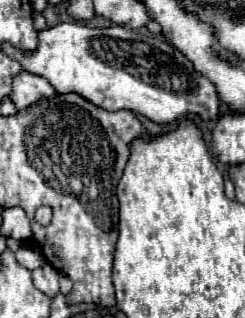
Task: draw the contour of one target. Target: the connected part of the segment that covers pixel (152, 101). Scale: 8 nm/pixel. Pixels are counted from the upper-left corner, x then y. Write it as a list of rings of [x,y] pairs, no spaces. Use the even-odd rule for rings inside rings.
[[[75,22],[57,24],[53,28],[39,32],[37,52],[33,52],[33,56],[21,56],[21,64],[25,64],[27,72],[47,78],[59,94],[75,92],[109,112],[131,110],[131,112],[139,112],[141,116],[157,124],[171,124],[181,118],[187,118],[189,114],[195,114],[201,120],[217,120],[221,116],[219,96],[215,86],[193,68],[189,58],[185,58],[177,48],[167,44],[161,36],[151,36],[151,34],[143,36],[123,26],[87,28]]]

